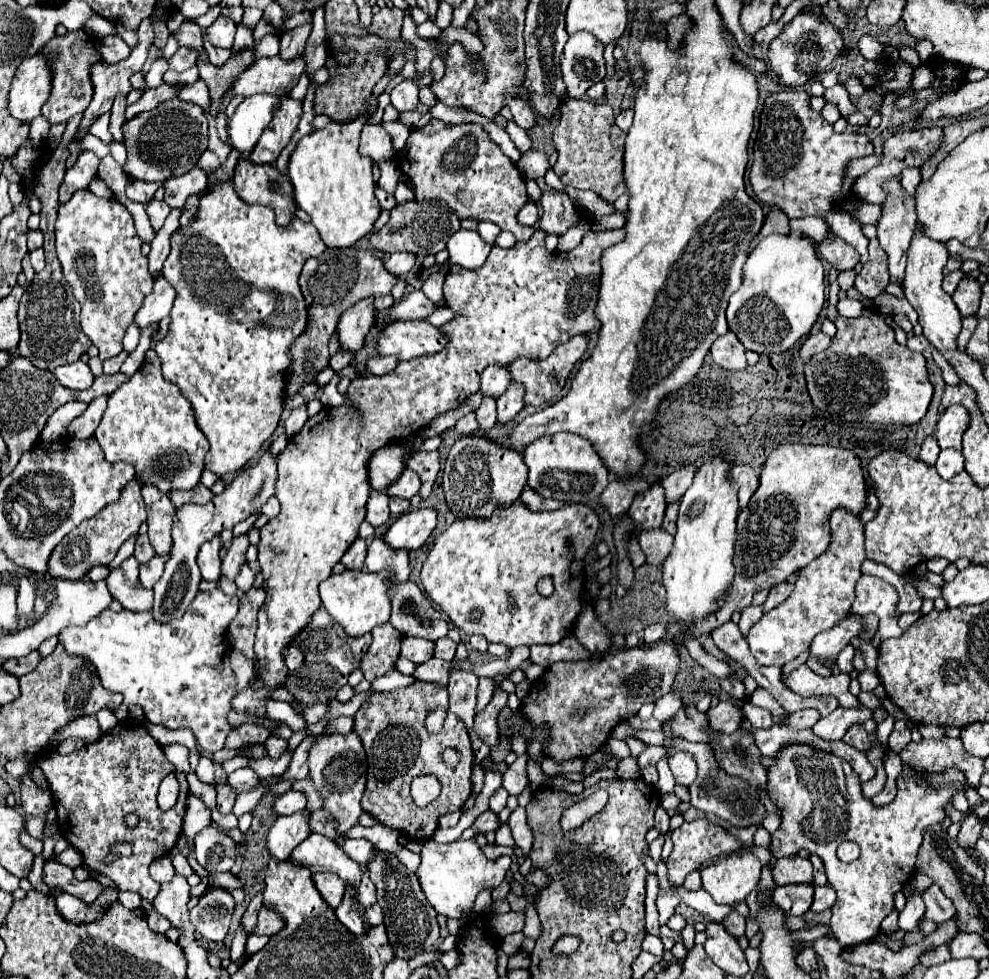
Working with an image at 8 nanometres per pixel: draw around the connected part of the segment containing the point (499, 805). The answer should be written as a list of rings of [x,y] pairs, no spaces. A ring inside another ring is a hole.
[[[498,788],[498,790],[490,796],[490,810],[498,814],[498,812],[506,806],[506,800],[508,800],[508,792],[506,792],[504,788]]]

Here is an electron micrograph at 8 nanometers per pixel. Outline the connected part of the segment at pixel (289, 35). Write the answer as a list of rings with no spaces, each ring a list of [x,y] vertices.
[[[304,24],[304,26],[298,26],[294,30],[282,32],[282,38],[280,38],[280,58],[288,62],[288,60],[294,60],[294,58],[302,56],[310,30],[312,30],[312,26]]]

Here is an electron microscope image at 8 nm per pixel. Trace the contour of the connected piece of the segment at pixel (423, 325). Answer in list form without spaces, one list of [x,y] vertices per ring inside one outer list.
[[[406,320],[406,322],[392,322],[386,328],[382,328],[376,342],[376,350],[380,356],[396,356],[400,362],[406,362],[426,354],[436,354],[444,348],[444,344],[446,344],[446,338],[442,336],[442,342],[440,342],[440,330],[434,328],[432,324],[424,320]]]

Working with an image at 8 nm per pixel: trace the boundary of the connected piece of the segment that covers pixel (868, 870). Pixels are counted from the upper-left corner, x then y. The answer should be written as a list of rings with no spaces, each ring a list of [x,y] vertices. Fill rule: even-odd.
[[[788,746],[776,756],[778,764],[770,766],[768,770],[768,796],[770,800],[782,810],[782,826],[776,834],[772,834],[772,850],[776,858],[792,856],[798,850],[806,848],[812,854],[818,854],[824,862],[824,870],[828,876],[828,884],[836,890],[838,898],[832,906],[832,932],[838,938],[842,946],[852,946],[866,942],[870,938],[876,938],[880,934],[880,924],[886,914],[894,912],[894,896],[900,892],[908,880],[916,874],[916,854],[922,846],[924,830],[934,824],[942,824],[946,818],[946,804],[952,804],[952,798],[956,792],[966,790],[966,774],[958,768],[946,768],[942,772],[916,772],[910,770],[910,766],[902,766],[902,774],[896,778],[898,794],[896,798],[886,806],[876,806],[872,800],[864,798],[862,794],[862,782],[858,782],[858,774],[848,766],[848,762],[842,762],[836,766],[836,756],[826,754],[822,750],[816,750],[812,746]],[[852,840],[860,846],[860,858],[856,862],[844,864],[836,856],[836,848],[840,842]]]

